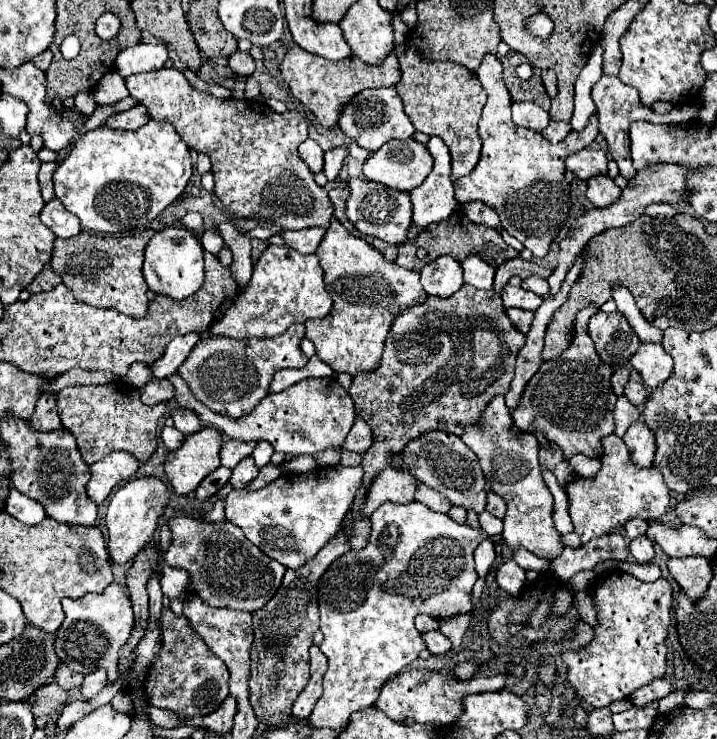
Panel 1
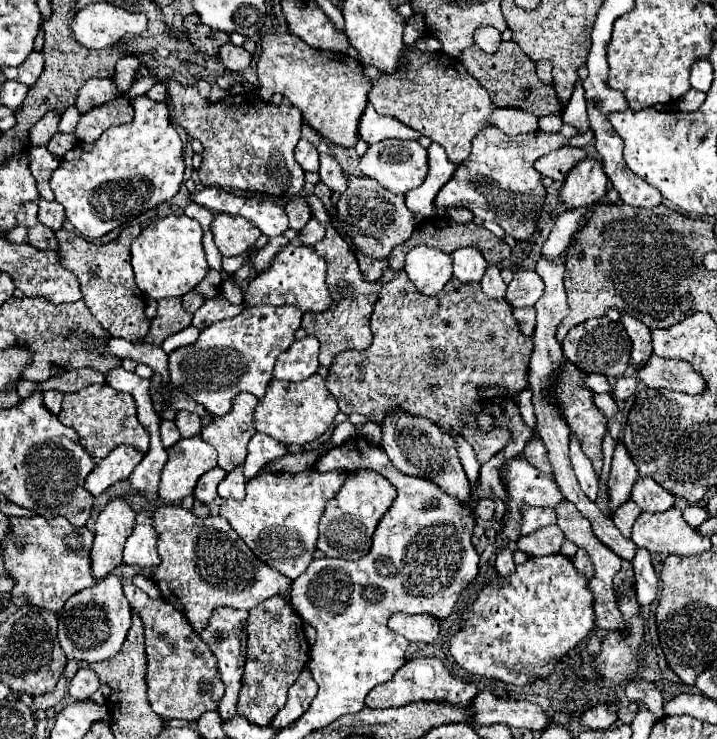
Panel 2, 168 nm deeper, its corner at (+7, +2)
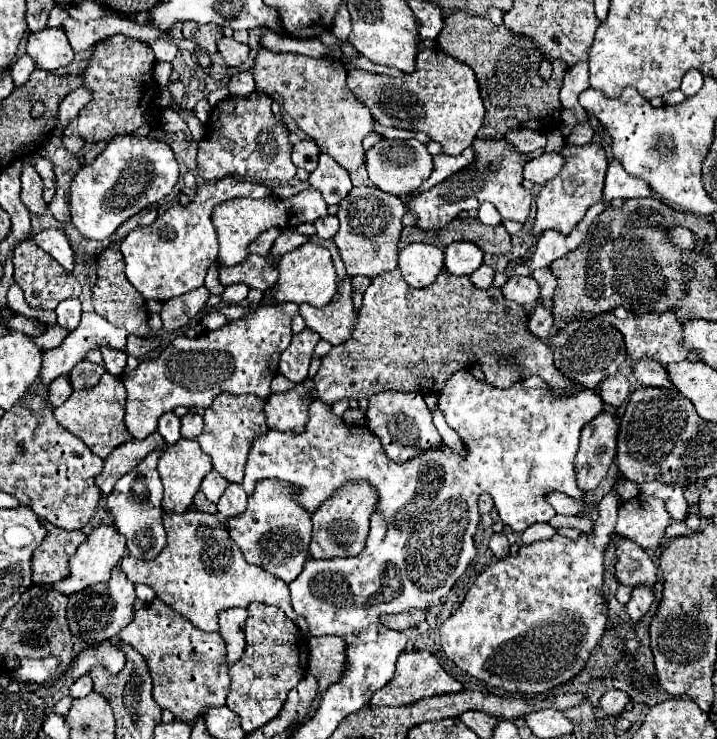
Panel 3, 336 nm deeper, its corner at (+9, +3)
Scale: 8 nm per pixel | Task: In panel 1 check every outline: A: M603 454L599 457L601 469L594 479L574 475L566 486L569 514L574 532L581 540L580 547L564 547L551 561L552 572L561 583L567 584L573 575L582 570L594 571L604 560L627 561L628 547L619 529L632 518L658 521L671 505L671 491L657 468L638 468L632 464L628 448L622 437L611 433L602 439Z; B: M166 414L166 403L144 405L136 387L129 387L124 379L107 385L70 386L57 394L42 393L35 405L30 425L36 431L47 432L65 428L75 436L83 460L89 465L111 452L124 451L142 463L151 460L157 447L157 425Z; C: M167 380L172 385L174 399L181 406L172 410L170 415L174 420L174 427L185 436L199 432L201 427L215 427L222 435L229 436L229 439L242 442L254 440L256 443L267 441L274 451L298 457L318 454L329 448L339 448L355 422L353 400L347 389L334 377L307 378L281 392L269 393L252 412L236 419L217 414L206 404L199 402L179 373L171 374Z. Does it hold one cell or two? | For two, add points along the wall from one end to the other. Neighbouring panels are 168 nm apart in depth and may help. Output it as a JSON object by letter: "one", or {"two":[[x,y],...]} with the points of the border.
{"A":{"two":[[617,531],[613,530],[598,535],[582,545]]},"B":{"two":[[56,394],[57,410],[62,426]]},"C":{"two":[[180,408],[186,407],[192,411],[202,426]]}}

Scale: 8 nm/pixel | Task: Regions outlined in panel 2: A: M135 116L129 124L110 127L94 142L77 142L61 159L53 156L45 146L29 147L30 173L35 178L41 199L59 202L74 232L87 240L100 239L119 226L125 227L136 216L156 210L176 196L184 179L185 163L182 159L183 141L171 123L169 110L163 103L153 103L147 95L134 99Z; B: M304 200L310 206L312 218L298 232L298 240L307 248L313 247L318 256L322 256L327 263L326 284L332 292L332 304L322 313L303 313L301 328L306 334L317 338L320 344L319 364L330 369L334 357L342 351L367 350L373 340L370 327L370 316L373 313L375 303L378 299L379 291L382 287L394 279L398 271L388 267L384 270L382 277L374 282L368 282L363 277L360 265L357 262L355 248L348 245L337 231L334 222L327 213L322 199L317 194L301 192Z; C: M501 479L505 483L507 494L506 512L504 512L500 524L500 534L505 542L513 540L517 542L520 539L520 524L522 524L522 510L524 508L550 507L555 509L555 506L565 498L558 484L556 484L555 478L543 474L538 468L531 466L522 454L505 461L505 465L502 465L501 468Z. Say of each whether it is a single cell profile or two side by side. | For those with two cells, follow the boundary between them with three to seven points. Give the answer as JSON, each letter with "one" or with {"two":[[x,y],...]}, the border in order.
{"A":{"two":[[60,159],[48,180],[48,185],[55,200]]},"B":{"two":[[312,217],[325,230],[323,236],[313,247]]},"C":"one"}

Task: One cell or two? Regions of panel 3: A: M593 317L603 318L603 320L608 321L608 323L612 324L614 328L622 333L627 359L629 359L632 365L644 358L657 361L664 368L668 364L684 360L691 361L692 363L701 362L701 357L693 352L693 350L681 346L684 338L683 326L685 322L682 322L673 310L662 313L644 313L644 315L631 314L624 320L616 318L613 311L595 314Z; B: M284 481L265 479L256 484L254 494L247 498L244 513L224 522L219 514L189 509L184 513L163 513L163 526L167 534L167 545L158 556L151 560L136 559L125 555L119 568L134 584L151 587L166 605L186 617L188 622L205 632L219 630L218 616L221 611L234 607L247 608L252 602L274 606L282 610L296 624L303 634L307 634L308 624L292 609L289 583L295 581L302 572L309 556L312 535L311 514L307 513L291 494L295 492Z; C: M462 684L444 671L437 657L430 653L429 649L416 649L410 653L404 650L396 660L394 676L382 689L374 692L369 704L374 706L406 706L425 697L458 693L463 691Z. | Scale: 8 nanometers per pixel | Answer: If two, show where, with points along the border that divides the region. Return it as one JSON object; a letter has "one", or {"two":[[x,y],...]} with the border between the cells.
{"A":"one","B":{"two":[[225,522],[228,535],[241,550],[241,555],[246,561],[264,568],[288,584]]},"C":"one"}

